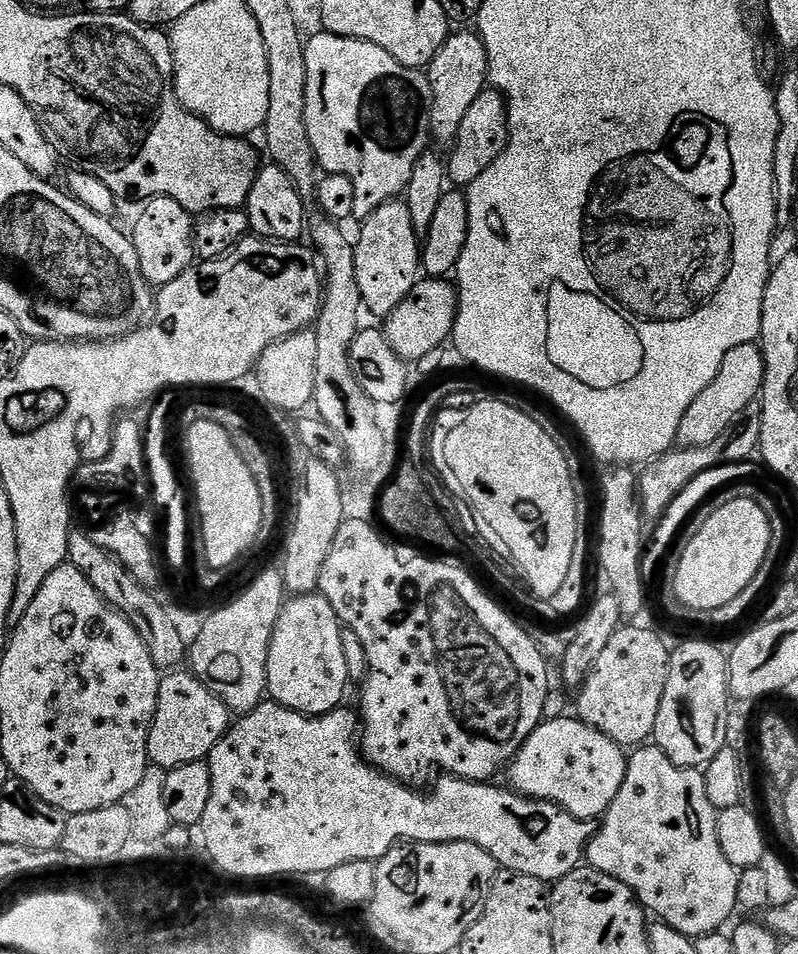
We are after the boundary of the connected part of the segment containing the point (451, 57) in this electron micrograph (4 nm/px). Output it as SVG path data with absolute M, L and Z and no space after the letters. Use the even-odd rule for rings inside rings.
M453 31L426 69L432 95L432 108L428 111L430 136L435 143L437 140L440 144L451 145L455 141L458 126L462 126L470 105L478 99L478 94L486 90L488 84L488 51L479 31L471 31Z

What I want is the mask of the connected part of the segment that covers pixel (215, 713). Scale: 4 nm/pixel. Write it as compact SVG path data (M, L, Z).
M188 670L169 671L161 679L158 690L158 706L148 739L149 761L164 769L186 766L186 762L207 761L229 727L228 708L195 674Z

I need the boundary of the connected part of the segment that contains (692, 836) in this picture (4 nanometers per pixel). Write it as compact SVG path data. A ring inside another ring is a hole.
M655 746L637 747L628 756L628 769L626 770L626 778L622 782L622 790L618 790L614 802L599 821L599 824L601 823L600 828L598 824L592 839L588 842L586 853L587 867L597 868L602 874L610 874L610 878L618 878L618 882L630 886L630 890L636 895L636 899L640 901L641 905L651 915L653 912L656 915L655 919L659 923L668 924L674 930L678 930L678 934L699 938L712 933L719 933L724 928L723 924L735 912L738 912L738 882L740 881L740 872L730 862L730 858L726 858L726 854L722 854L722 846L718 838L718 826L716 825L717 815L717 808L712 805L710 798L706 798L706 782L704 781L704 774L701 769L680 768L674 762L670 762L670 758L666 758L666 754L661 748Z

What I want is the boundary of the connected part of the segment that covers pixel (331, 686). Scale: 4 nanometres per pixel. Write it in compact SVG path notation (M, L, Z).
M322 595L292 596L285 603L272 631L268 651L267 695L275 703L283 708L300 712L304 716L327 716L329 712L345 703L344 691L350 687L350 681L346 670L346 657L342 650L341 627L334 606L330 606L328 599Z

